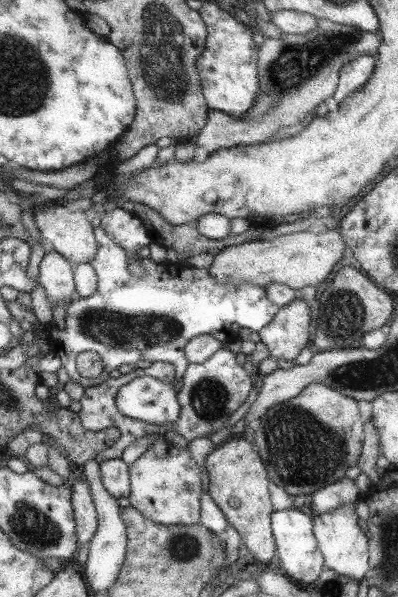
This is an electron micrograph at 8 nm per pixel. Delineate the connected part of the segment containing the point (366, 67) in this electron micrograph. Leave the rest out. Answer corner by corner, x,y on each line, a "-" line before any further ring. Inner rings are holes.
368,55
359,56
341,68
338,87
330,96
334,103
339,104
344,98
350,97
353,91
360,90
372,76
376,59

